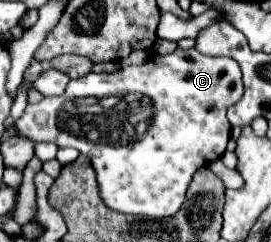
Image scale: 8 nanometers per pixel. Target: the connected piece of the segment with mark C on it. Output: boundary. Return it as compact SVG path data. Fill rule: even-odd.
M176 48L166 56L150 56L142 66L126 66L114 74L90 72L78 80L70 80L62 96L42 98L42 102L26 106L22 118L16 122L16 128L32 142L66 140L52 144L58 148L72 146L86 154L98 174L102 200L112 210L148 218L166 218L174 216L174 212L182 208L194 172L224 154L230 140L230 122L226 118L226 110L240 98L242 72L236 60L206 56L196 52L196 48Z

